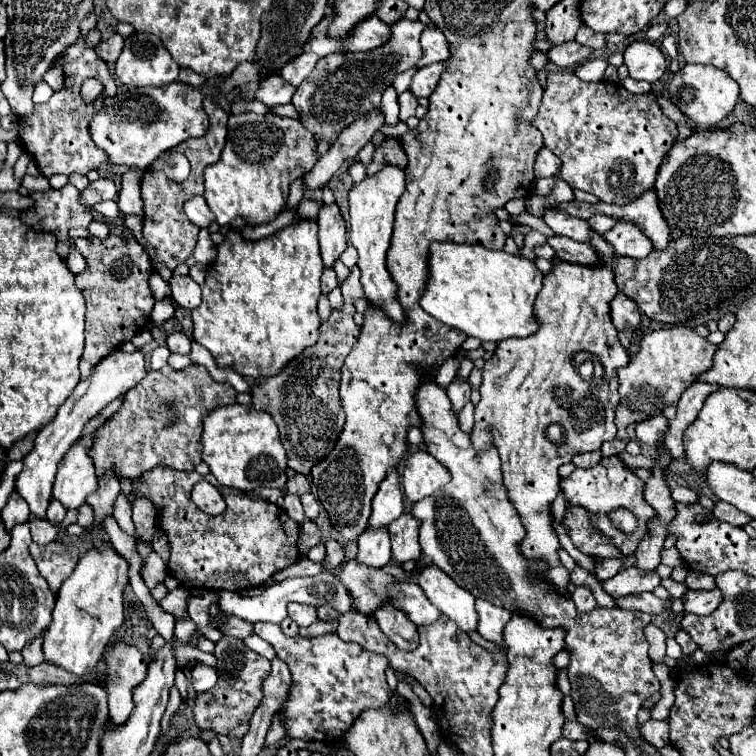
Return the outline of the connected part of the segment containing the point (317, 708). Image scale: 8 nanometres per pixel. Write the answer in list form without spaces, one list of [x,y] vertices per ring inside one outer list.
[[[256,623],[254,631],[258,637],[272,643],[276,655],[288,663],[292,673],[290,701],[282,707],[284,725],[290,737],[304,741],[334,741],[352,725],[352,721],[364,709],[382,707],[388,701],[386,667],[384,655],[364,651],[356,643],[342,641],[336,633],[326,633],[320,637],[286,637],[276,623]]]

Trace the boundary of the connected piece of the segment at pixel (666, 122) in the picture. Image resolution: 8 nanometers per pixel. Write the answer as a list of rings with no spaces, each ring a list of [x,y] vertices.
[[[566,71],[548,73],[540,111],[532,123],[544,135],[544,145],[554,155],[560,157],[562,161],[560,177],[570,187],[594,193],[598,199],[616,205],[626,205],[634,201],[642,191],[654,187],[658,167],[678,135],[676,123],[662,113],[654,93],[632,95],[620,83],[610,83],[610,81],[586,83],[578,79],[574,73]]]

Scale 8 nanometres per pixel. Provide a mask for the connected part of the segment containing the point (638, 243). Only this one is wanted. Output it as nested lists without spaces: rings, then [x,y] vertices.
[[[618,221],[608,233],[604,233],[604,237],[618,255],[632,259],[644,259],[654,249],[652,241],[628,221]]]

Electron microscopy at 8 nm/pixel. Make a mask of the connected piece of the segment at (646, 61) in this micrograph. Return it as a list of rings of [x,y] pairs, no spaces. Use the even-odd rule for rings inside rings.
[[[634,41],[624,51],[624,63],[632,79],[658,81],[666,71],[666,57],[658,45],[650,41]]]

